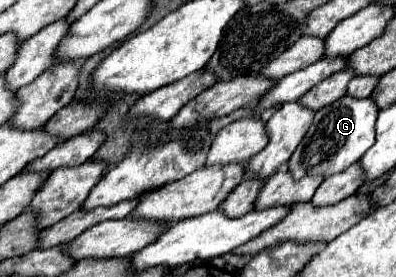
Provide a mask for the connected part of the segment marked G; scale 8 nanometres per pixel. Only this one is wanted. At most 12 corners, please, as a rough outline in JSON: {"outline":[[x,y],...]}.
{"outline":[[373,99],[319,109],[289,159],[293,179],[331,177],[375,143]]}

